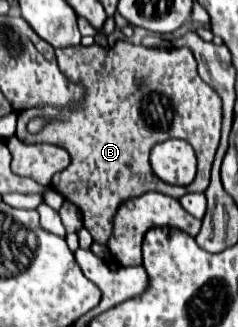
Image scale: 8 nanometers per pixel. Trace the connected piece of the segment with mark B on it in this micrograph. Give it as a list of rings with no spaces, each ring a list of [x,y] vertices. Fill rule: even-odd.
[[[116,42],[112,48],[102,48],[98,44],[92,46],[70,46],[56,50],[58,66],[68,80],[76,80],[88,88],[88,104],[84,104],[84,112],[60,112],[58,108],[30,108],[18,114],[18,130],[16,136],[22,142],[48,142],[62,146],[70,154],[70,166],[58,172],[52,178],[52,188],[60,192],[66,200],[74,202],[80,208],[84,226],[92,234],[92,238],[100,244],[106,244],[114,230],[114,214],[120,204],[136,198],[146,192],[160,192],[172,198],[180,198],[188,192],[204,192],[210,182],[212,160],[220,142],[220,124],[222,124],[222,100],[214,88],[210,88],[196,72],[196,60],[188,48],[172,48],[158,50],[146,46],[134,46],[130,42]],[[136,80],[148,80],[142,88],[136,86]],[[36,116],[48,118],[46,126],[30,134],[26,130],[28,122]],[[168,138],[184,138],[192,144],[198,156],[198,174],[188,186],[172,186],[162,182],[150,168],[150,150],[154,144]]]

